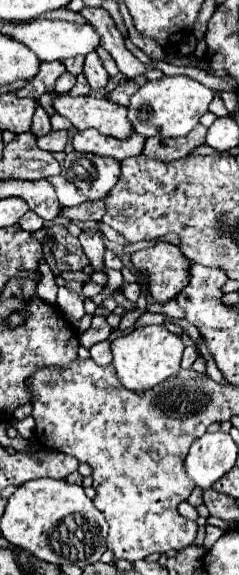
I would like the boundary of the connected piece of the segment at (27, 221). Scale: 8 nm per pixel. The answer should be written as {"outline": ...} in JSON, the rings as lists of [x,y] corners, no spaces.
{"outline":[[[28,211],[22,219],[20,219],[20,223],[18,223],[24,231],[36,231],[36,229],[42,229],[44,227],[44,219],[40,219],[40,215],[36,215],[36,213],[32,213],[32,211]]]}

